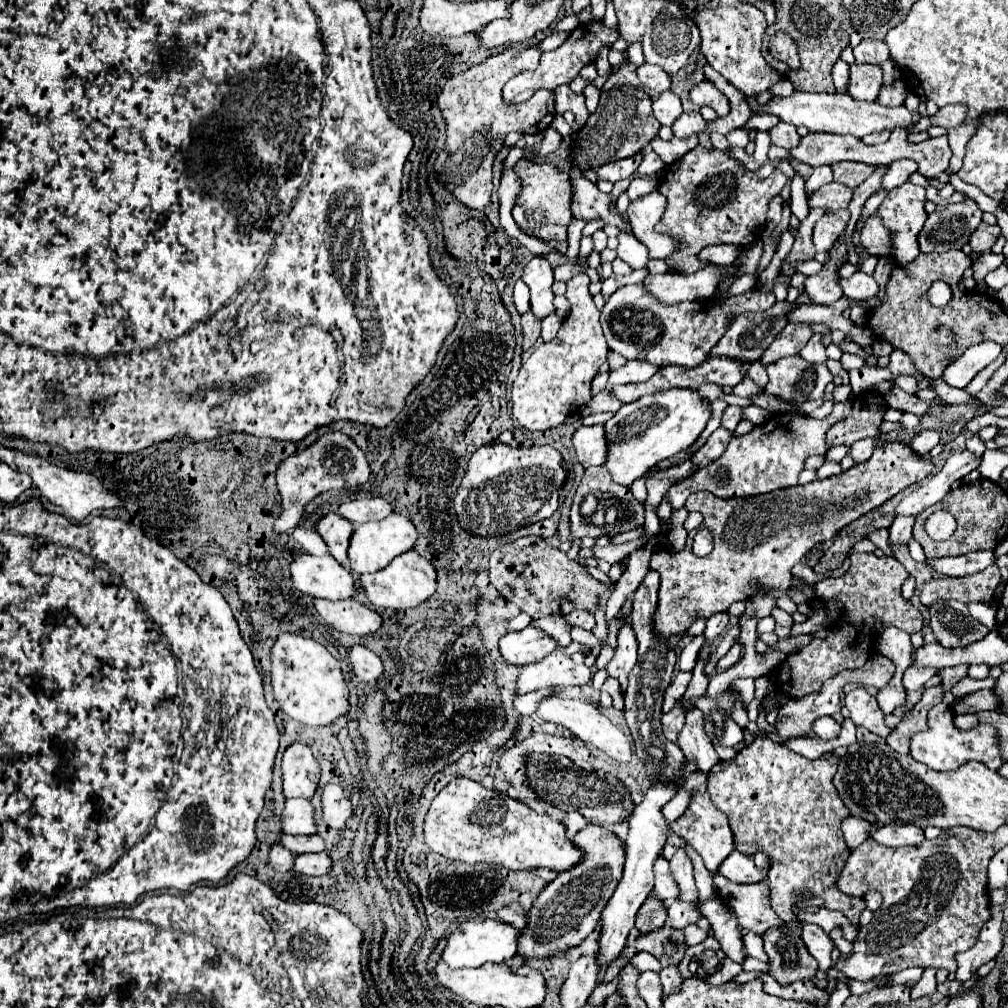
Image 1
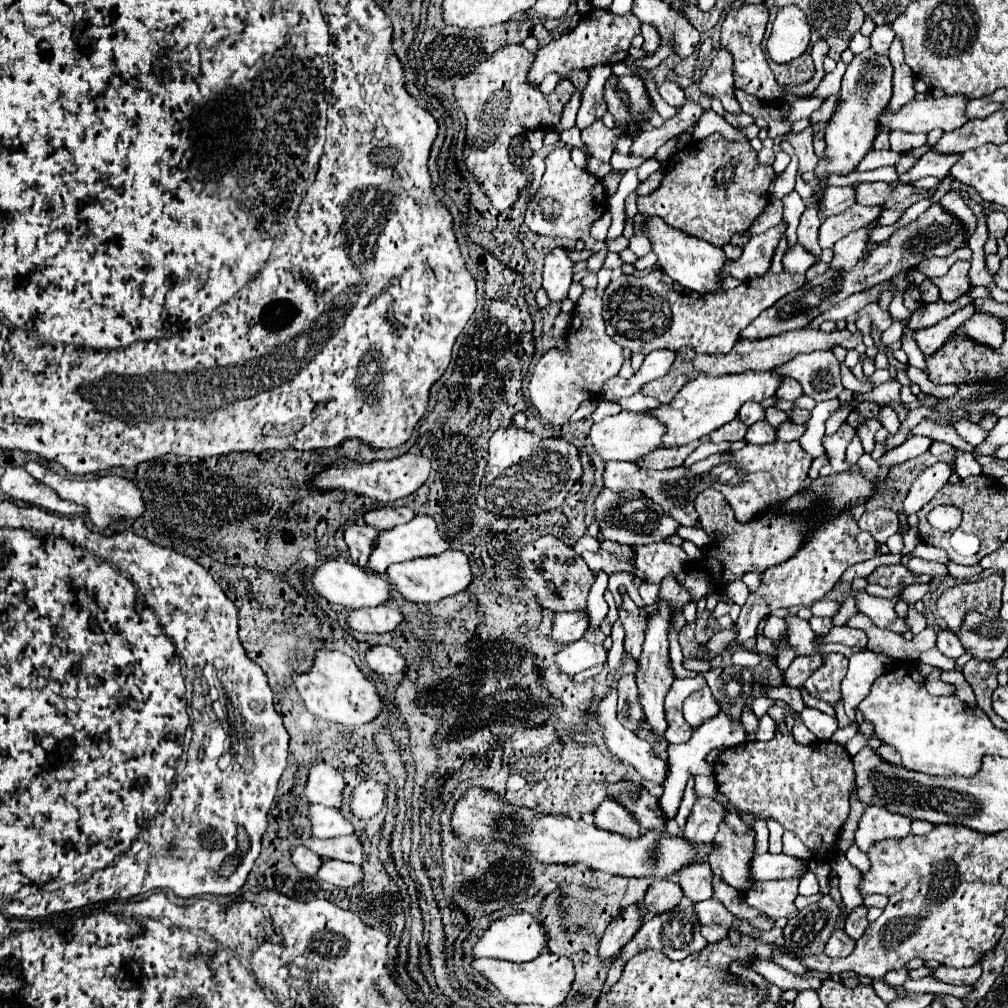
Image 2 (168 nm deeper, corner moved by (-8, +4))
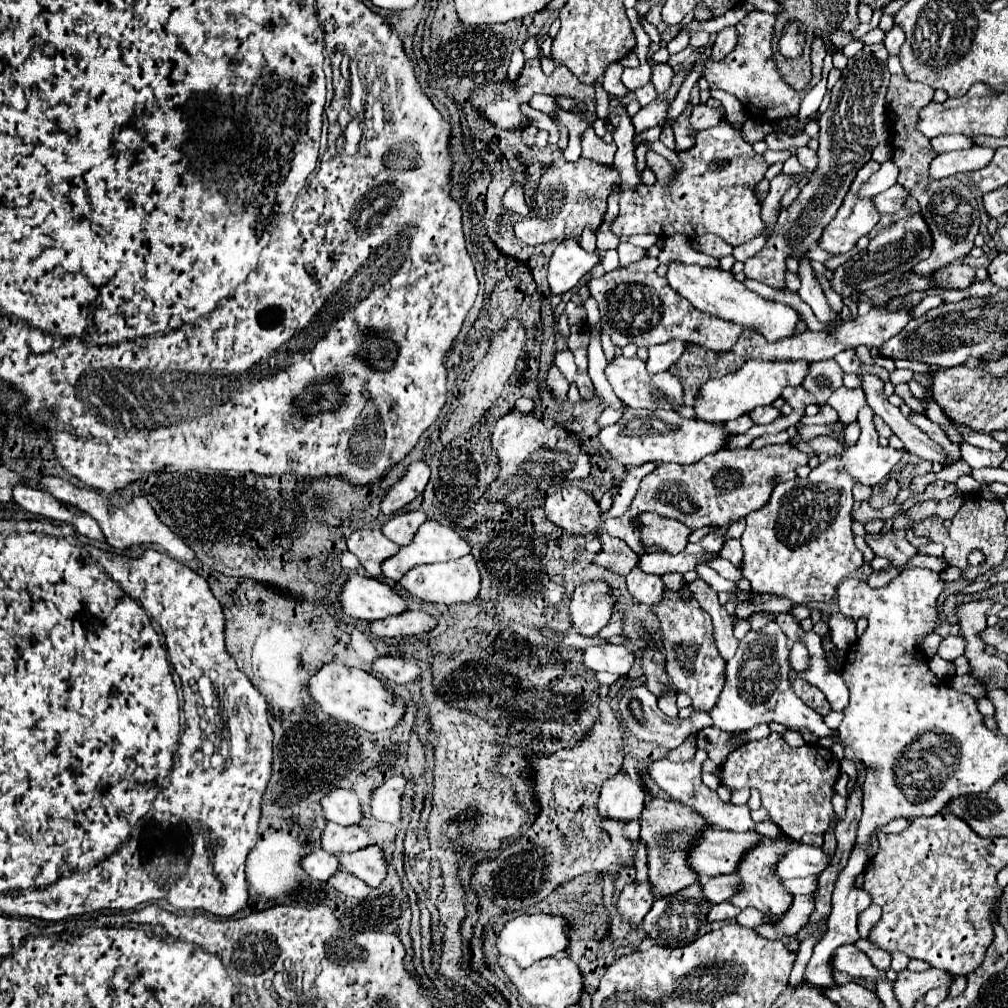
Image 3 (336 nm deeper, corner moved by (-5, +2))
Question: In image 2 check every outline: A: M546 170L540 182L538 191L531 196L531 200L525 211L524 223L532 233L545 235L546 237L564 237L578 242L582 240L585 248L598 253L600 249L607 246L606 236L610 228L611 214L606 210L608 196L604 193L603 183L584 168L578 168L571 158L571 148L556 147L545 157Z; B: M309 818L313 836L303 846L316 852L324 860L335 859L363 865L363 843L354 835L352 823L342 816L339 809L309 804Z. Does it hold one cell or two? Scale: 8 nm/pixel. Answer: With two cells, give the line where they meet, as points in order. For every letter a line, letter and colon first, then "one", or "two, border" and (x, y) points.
A: two, border (606, 210), (590, 228), (590, 234), (595, 239), (604, 241)
B: two, border (353, 834), (331, 838), (313, 836)

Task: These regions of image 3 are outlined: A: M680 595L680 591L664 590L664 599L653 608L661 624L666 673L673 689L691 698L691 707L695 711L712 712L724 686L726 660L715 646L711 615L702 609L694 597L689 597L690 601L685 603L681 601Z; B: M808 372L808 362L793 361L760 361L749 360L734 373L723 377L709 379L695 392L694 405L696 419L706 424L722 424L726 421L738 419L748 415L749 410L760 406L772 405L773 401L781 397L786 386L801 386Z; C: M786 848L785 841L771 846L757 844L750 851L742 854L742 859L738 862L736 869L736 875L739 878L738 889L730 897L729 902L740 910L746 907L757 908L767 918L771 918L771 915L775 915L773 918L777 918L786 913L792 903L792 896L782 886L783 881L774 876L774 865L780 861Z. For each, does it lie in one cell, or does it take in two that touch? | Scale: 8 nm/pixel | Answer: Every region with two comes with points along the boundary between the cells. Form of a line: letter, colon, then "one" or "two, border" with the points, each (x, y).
A: one
B: one
C: one

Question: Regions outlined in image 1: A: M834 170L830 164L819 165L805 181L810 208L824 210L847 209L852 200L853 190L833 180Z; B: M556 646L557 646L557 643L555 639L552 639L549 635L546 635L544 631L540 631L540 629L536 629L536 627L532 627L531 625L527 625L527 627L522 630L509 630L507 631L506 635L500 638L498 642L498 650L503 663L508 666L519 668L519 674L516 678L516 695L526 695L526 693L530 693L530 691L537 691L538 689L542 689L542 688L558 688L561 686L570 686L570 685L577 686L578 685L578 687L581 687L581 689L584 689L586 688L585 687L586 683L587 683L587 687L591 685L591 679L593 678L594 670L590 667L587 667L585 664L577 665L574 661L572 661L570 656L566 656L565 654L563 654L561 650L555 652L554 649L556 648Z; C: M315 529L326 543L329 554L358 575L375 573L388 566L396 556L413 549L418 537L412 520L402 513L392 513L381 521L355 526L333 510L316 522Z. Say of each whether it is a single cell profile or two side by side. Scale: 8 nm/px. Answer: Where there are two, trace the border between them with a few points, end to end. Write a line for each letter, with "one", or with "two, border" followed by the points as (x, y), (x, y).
A: two, border (832, 181), (814, 189), (808, 195)
B: two, border (553, 652), (549, 652), (539, 660), (524, 664), (519, 668)
C: two, border (355, 526), (346, 549), (346, 565)

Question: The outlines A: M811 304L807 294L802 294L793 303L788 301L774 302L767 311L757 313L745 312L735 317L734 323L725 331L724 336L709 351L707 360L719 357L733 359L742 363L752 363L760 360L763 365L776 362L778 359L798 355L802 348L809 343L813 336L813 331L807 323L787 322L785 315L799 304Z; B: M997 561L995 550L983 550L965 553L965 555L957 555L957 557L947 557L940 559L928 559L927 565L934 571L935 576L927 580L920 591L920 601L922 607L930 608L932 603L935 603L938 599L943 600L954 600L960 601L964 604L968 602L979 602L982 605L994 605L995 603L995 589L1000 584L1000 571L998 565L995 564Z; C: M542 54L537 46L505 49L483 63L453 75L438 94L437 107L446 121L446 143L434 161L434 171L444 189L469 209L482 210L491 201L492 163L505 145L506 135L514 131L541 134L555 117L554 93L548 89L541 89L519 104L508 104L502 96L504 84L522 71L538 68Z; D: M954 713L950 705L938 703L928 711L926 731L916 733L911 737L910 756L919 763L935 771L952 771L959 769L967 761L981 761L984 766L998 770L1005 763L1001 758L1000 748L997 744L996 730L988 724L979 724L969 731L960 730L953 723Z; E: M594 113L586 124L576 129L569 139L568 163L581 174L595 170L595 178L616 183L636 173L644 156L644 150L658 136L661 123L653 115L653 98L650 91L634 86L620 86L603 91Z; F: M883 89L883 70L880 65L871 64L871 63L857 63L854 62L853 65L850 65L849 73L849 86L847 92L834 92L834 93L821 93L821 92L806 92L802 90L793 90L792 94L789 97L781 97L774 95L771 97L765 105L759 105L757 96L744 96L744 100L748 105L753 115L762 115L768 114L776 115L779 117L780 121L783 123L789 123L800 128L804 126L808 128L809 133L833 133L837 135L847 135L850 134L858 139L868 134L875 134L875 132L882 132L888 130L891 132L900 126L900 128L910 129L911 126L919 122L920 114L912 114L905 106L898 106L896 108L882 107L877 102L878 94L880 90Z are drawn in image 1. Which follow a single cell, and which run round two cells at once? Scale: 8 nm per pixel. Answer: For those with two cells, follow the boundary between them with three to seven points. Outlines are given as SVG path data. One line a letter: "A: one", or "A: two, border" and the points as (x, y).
A: two, border (787, 322), (771, 340), (759, 357), (760, 359)
B: two, border (994, 564), (974, 574), (964, 576), (935, 574)
C: one
D: one
E: two, border (643, 151), (616, 161), (604, 163), (594, 169)
F: two, border (846, 92), (858, 100), (876, 101)

